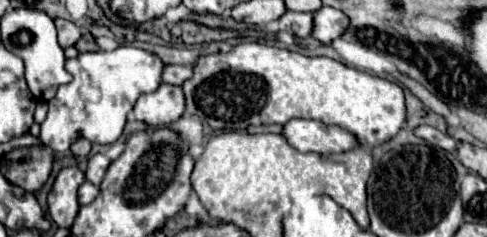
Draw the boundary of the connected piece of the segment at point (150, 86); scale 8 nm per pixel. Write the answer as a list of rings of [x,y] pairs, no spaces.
[[[118,46],[112,52],[84,52],[78,54],[76,58],[66,62],[66,70],[74,76],[74,80],[70,84],[64,84],[58,88],[56,96],[48,102],[48,116],[42,122],[42,132],[40,132],[40,140],[50,146],[54,152],[64,152],[70,148],[70,144],[78,138],[88,138],[90,142],[98,142],[98,144],[112,144],[120,138],[124,124],[126,124],[126,116],[132,110],[132,106],[136,104],[140,94],[146,92],[154,92],[160,86],[160,74],[162,74],[162,60],[146,50],[134,48],[134,46]]]

